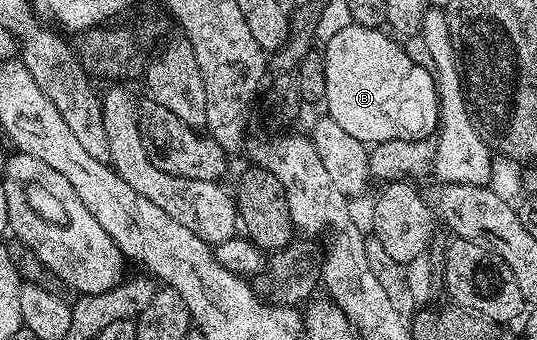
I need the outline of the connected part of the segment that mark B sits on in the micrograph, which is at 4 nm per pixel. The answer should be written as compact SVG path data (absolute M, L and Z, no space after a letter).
M350 24L324 45L325 79L328 84L324 105L328 107L327 114L348 135L355 136L365 145L433 136L438 126L437 82L433 72L424 68L414 57L413 60L397 40L394 42L384 34L383 30Z

